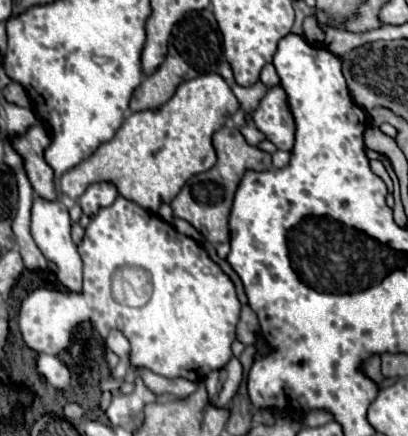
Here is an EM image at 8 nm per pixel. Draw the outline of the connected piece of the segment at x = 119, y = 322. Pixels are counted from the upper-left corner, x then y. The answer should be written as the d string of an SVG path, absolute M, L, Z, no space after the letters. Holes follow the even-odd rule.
M117 197L85 229L79 255L83 259L83 287L79 293L39 287L21 303L19 327L33 351L59 355L69 349L75 327L93 321L95 331L99 325L101 339L109 329L119 329L129 339L131 369L149 369L163 377L181 375L199 383L209 371L221 369L233 357L231 343L241 303L231 279L195 239L181 235L153 211ZM123 265L143 267L153 277L153 297L141 309L119 305L111 297L111 275Z

